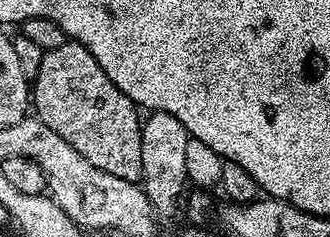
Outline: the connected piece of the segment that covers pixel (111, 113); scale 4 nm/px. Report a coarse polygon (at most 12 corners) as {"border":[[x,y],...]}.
{"border":[[82,45],[42,54],[32,105],[92,167],[142,174],[139,110]]}

